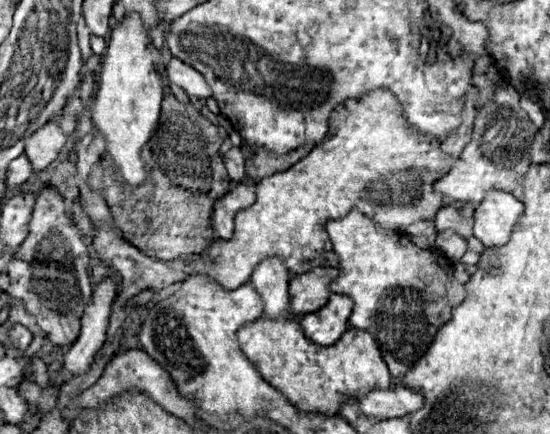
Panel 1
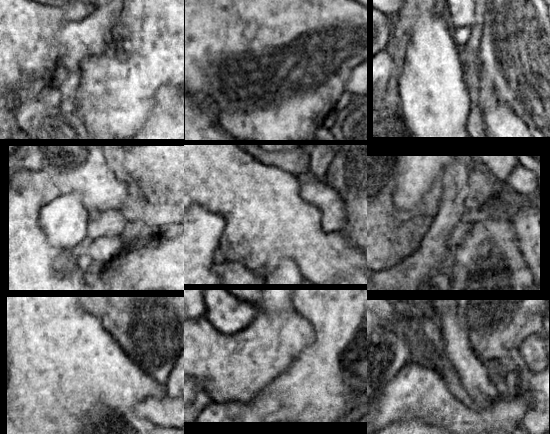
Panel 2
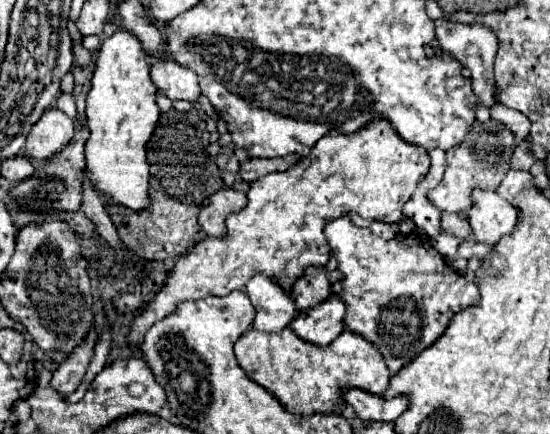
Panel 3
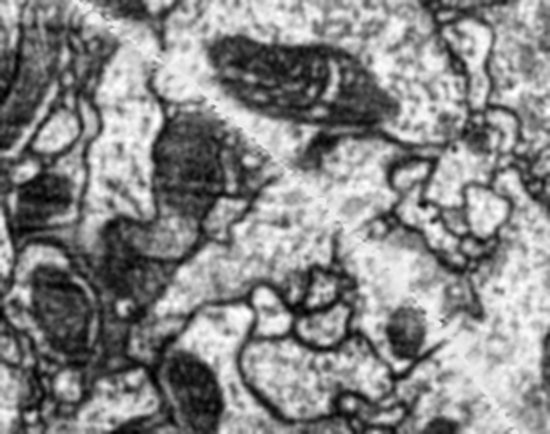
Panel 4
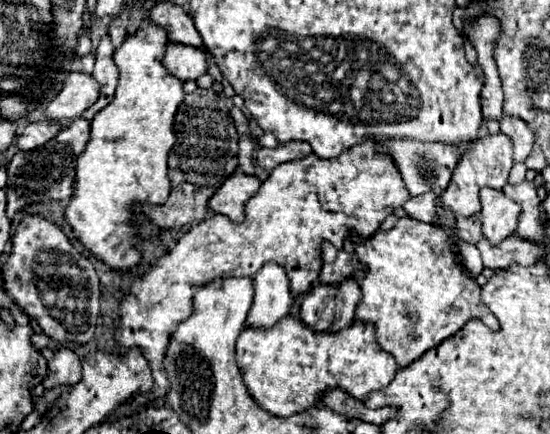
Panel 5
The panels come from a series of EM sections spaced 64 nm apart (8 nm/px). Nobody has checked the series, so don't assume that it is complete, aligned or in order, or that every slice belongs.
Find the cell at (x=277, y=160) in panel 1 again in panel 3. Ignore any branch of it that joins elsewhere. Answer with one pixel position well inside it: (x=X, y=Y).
(x=253, y=169)

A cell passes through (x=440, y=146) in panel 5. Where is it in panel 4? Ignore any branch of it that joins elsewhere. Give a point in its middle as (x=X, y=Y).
(x=407, y=174)

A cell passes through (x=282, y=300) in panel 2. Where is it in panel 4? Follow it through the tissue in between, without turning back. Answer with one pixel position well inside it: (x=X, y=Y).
(x=273, y=319)

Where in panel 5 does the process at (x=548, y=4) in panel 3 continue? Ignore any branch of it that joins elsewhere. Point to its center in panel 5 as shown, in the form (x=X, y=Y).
(x=540, y=85)

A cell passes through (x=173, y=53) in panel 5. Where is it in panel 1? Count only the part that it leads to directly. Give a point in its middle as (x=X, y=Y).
(x=190, y=80)

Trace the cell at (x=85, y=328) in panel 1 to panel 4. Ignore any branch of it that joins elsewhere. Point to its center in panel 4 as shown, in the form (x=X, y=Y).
(x=67, y=386)

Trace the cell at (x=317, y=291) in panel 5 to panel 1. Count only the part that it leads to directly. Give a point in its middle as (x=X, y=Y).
(x=326, y=327)

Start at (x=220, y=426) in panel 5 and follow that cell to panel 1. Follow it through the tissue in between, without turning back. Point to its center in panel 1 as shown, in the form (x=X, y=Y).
(x=191, y=333)

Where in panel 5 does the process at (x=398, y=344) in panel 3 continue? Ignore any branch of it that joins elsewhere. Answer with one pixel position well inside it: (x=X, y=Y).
(x=415, y=286)

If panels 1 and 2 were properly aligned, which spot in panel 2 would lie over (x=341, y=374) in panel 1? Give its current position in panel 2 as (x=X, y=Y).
(x=210, y=361)

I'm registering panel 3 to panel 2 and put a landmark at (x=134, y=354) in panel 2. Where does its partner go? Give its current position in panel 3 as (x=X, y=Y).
(x=421, y=347)

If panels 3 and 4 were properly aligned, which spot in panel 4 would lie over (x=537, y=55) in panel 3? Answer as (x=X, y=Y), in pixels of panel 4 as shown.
(x=533, y=51)

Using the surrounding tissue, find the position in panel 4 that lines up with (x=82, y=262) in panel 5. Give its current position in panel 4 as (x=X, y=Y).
(x=84, y=293)

